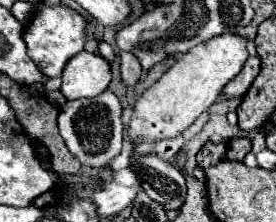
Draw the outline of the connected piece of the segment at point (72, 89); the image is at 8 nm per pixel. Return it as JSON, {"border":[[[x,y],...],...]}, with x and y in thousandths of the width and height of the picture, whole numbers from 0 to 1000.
{"border":[[[297,230],[268,248],[225,329],[225,419],[239,446],[348,437],[391,401],[406,365],[399,284],[355,239]]]}

